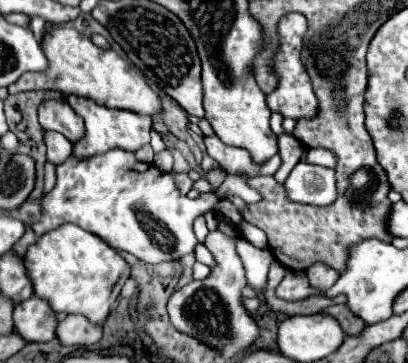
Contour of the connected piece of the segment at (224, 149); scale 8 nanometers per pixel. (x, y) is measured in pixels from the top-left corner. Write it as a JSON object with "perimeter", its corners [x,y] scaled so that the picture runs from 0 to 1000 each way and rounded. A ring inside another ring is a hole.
{"perimeter":[[[525,369],[502,380],[502,402],[507,402],[507,424],[537,446],[537,457],[547,457],[556,468],[556,479],[576,479],[576,485],[605,485],[610,490],[632,482],[669,485],[689,455],[689,435],[684,424],[669,430],[657,446],[647,452],[625,452],[610,430],[605,413],[596,408],[571,408],[556,402],[547,391],[532,386]]]}

